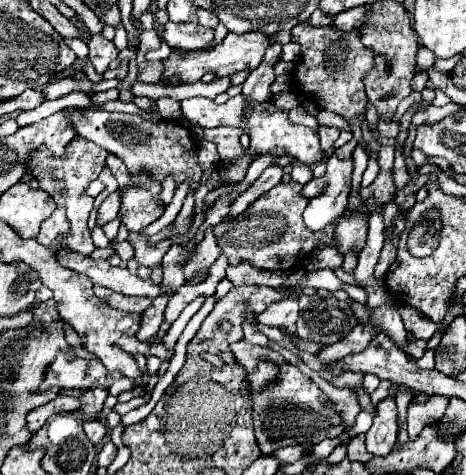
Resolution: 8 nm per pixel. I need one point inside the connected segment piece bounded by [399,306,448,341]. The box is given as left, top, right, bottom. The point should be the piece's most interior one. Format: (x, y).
(422, 328)

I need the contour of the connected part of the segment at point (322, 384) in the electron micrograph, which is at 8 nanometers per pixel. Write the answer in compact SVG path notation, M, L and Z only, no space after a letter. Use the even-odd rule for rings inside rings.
M302 362L298 364L300 368L302 368L302 372L336 404L336 410L340 412L340 416L342 416L342 420L344 420L344 424L346 424L346 428L350 430L352 428L352 424L354 424L354 418L358 416L358 412L362 410L360 408L356 393L350 388L336 388L336 386L332 386L328 380L324 380L318 372L314 372L314 370L310 370L308 366L304 366Z

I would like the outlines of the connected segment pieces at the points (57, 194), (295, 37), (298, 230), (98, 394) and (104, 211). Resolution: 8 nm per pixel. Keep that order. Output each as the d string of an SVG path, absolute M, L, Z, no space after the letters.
M76 136L66 146L66 152L62 156L50 156L48 148L38 148L38 152L30 156L30 164L26 166L26 174L40 182L40 190L48 192L58 206L66 208L66 218L70 222L70 236L66 238L66 246L84 256L88 256L96 248L92 244L88 228L88 216L92 212L94 198L86 196L86 188L106 166L106 156L108 152L104 148L98 148L98 144L90 144L90 140L82 140L82 136Z
M302 22L292 28L292 42L302 46L300 64L294 66L292 78L306 98L310 98L318 108L340 114L344 118L354 118L356 114L366 112L368 98L364 92L362 76L374 66L374 52L362 46L358 30L340 32L332 26L320 28Z
M298 182L278 184L252 202L244 214L236 218L226 216L214 226L214 238L230 264L242 264L242 260L246 260L262 270L286 272L286 268L298 268L298 264L302 264L302 260L314 254L320 246L334 248L334 224L328 224L322 232L310 232L304 226L302 212L310 200L302 194L302 188L304 186Z
M90 388L82 394L82 408L80 412L88 418L96 418L96 414L104 408L104 400L108 396L108 388Z
M112 192L100 206L100 214L98 214L98 226L104 226L106 222L118 218L118 208L120 208L120 196L118 192Z

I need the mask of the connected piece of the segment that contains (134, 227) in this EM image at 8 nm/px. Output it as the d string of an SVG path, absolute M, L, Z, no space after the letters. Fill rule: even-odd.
M140 174L140 184L122 192L122 222L130 232L142 232L154 220L164 214L164 204L160 200L162 186L148 174Z

